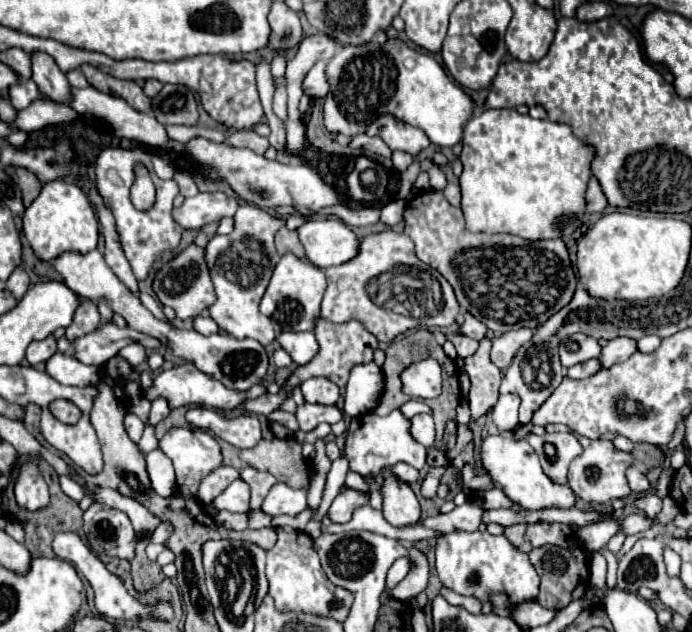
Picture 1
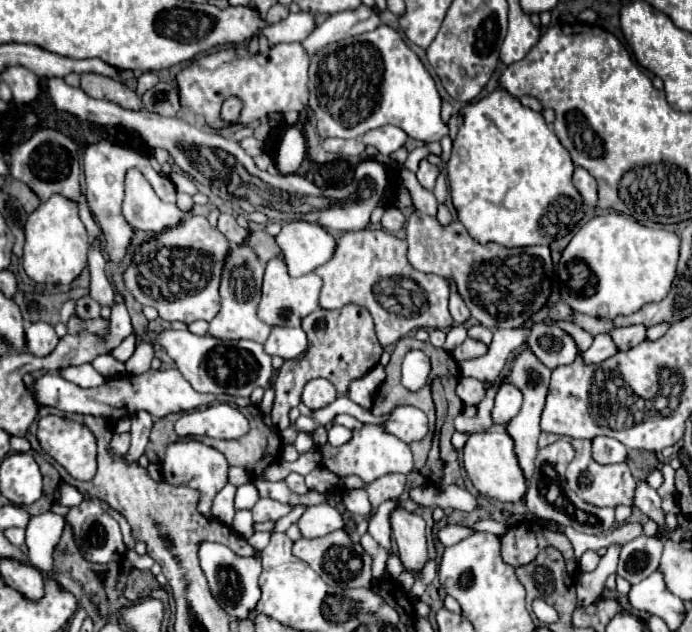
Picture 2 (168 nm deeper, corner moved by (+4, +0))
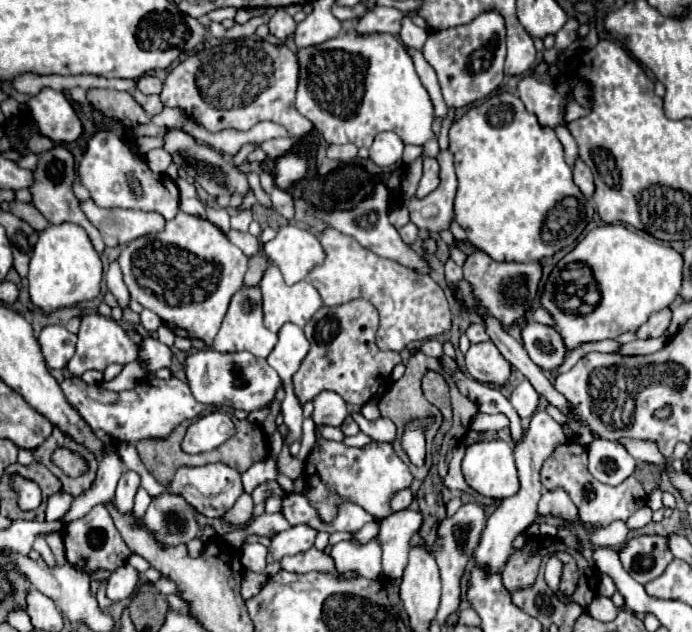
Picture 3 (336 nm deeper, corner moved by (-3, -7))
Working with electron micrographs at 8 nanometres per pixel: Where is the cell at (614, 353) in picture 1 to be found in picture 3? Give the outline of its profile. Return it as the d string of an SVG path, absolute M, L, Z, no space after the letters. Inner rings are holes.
M664 308L664 310L652 314L652 316L648 318L648 322L638 328L636 338L646 340L646 338L658 338L658 336L662 336L662 334L666 332L668 324L670 324L670 314L672 314L670 308Z

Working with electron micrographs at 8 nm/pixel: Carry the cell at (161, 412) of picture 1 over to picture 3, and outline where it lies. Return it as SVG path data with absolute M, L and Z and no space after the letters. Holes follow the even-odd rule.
M126 470L118 482L118 488L116 488L116 496L114 496L114 502L118 506L120 512L130 512L132 510L132 504L134 504L134 494L140 486L140 474L134 472L134 470Z

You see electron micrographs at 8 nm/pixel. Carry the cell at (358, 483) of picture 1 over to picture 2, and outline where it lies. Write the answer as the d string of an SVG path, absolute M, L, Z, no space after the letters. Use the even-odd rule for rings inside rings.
M349 489L343 493L343 503L351 513L367 515L371 511L371 503L367 499L367 493L363 489Z

